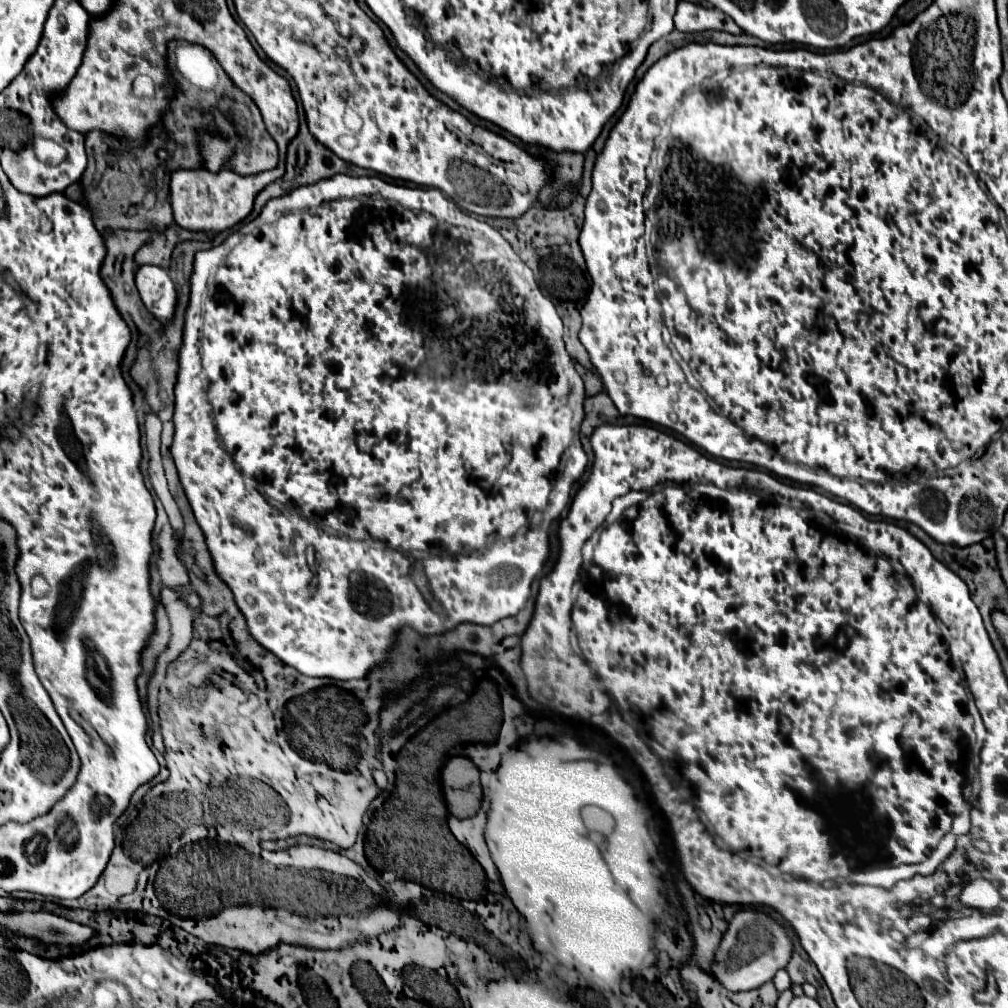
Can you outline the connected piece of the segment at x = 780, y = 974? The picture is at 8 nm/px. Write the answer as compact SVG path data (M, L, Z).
M785 969L779 970L772 981L779 993L788 989L792 984Z

